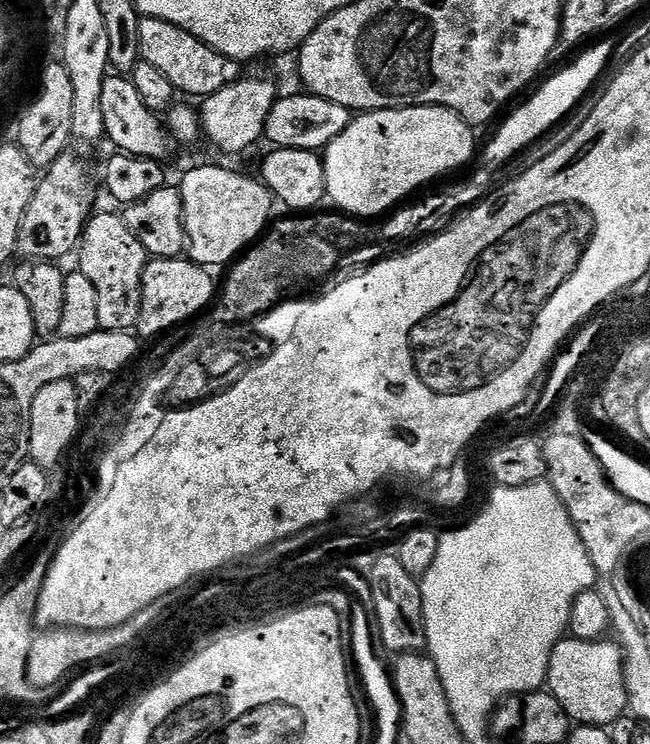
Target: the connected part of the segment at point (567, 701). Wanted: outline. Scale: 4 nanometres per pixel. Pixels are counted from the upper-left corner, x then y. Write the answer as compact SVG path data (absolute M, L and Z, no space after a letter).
M608 638L561 640L552 651L546 688L554 698L558 698L569 721L577 725L615 724L625 715L628 708L628 691L624 681L624 653L619 643Z

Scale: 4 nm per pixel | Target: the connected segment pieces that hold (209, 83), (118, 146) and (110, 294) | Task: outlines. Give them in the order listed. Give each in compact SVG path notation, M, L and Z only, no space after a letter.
M146 16L141 19L138 26L138 44L139 59L150 62L150 66L162 70L162 74L166 74L166 78L170 78L170 82L176 87L177 93L183 95L185 92L186 95L197 98L212 96L242 76L241 61L206 46L206 42L194 38L194 34L170 22L162 22L162 18Z
M109 74L102 82L102 122L104 135L109 141L112 139L113 149L126 152L130 156L168 162L178 151L178 145L165 121L152 112L146 102L142 102L142 97L138 95L138 90L134 90L127 75Z
M100 212L89 219L84 236L78 245L78 270L90 278L98 290L98 326L102 332L132 332L139 325L142 314L142 274L148 265L149 255L142 242L134 238L123 215L117 212Z

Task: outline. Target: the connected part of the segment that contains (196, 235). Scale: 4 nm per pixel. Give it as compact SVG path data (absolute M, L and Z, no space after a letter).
M204 164L201 168L192 168L178 181L182 206L184 207L184 235L186 237L186 256L195 264L213 266L212 264L233 263L249 246L260 239L269 227L268 215L272 212L274 197L259 179L243 176L240 172L231 172L228 168L219 168L216 164Z

